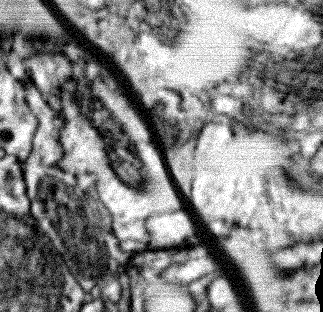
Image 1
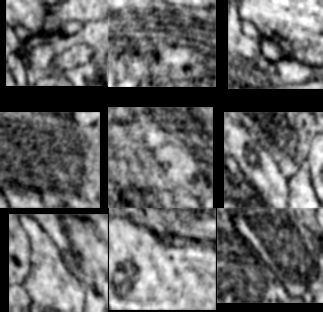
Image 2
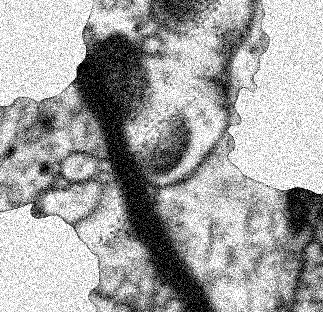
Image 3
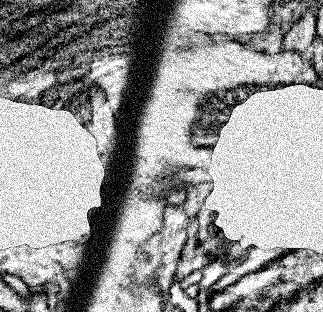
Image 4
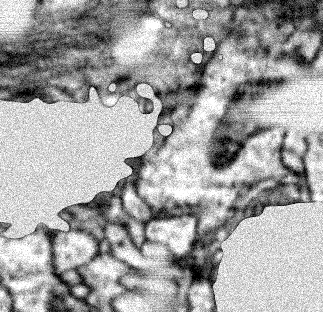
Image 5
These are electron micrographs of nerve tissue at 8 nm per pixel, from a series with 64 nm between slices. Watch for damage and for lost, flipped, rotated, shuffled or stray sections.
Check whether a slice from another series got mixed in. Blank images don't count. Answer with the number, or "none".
3

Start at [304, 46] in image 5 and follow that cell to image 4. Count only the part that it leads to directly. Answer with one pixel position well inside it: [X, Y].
[300, 37]

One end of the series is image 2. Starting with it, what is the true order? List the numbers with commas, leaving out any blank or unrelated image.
2, 1, 5, 4

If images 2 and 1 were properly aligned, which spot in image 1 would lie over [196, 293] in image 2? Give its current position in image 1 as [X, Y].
[278, 205]

